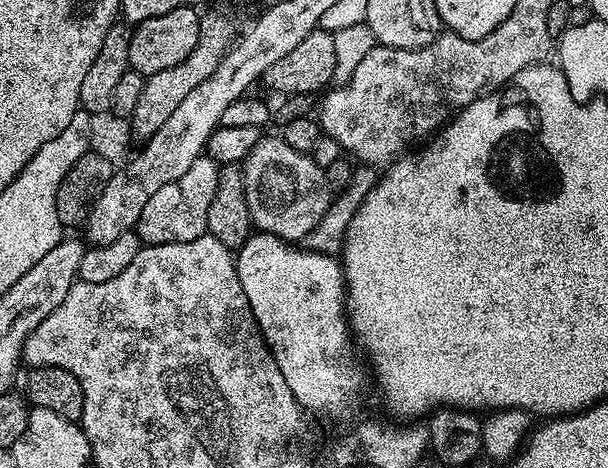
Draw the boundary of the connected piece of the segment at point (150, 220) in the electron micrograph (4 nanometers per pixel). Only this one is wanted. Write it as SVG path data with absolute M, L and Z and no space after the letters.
M204 154L196 158L181 178L161 186L161 190L145 202L145 210L141 210L141 218L133 229L135 235L144 245L189 242L204 235L207 232L209 206L213 206L213 194L217 194L220 171L220 165L210 156Z

